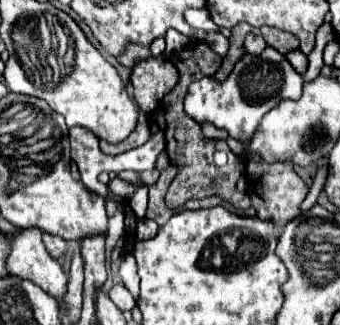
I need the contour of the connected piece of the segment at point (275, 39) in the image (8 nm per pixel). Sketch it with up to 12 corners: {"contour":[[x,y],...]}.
{"contour":[[270,26],[260,32],[281,54],[299,47],[292,33]]}

